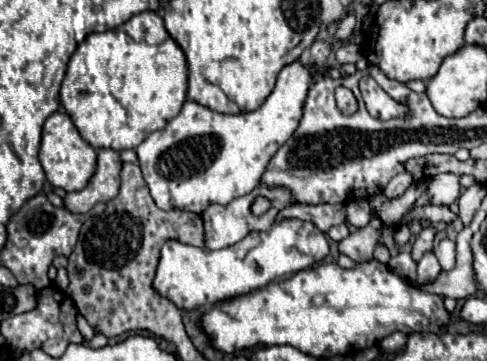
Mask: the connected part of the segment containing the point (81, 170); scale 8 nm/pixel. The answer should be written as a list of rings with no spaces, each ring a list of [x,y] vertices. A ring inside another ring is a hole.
[[[54,112],[44,122],[40,142],[40,164],[46,172],[46,180],[56,188],[64,188],[66,192],[82,190],[96,172],[96,150],[86,140],[82,140],[72,118],[66,112]]]

